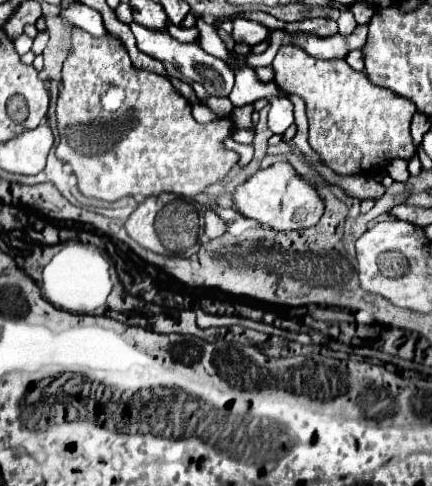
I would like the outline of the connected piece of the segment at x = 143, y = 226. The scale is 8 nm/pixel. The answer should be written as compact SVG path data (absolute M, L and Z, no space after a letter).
M159 194L159 196L147 196L137 210L129 216L129 220L125 222L125 230L127 234L139 242L143 248L157 252L157 254L169 254L169 250L161 244L157 232L155 232L155 216L157 212L171 202L175 196L173 194Z

